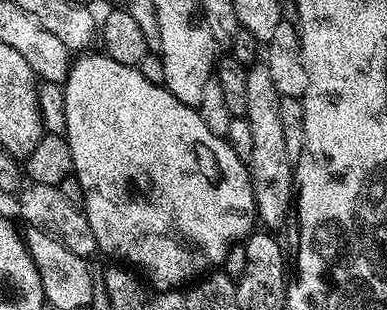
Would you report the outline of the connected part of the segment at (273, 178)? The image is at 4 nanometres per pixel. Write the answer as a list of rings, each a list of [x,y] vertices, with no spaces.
[[[255,64],[247,69],[248,76],[248,112],[246,118],[252,128],[252,156],[248,159],[250,183],[254,193],[254,208],[256,218],[262,222],[267,231],[278,232],[278,229],[286,222],[286,217],[291,217],[292,203],[296,198],[296,170],[292,165],[292,159],[288,156],[288,148],[284,148],[284,127],[280,124],[280,104],[282,95],[276,92],[276,83],[272,80],[272,72],[264,64]]]

